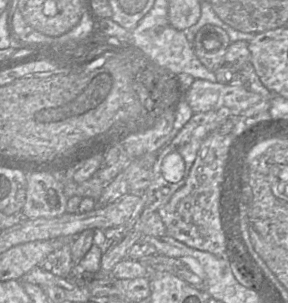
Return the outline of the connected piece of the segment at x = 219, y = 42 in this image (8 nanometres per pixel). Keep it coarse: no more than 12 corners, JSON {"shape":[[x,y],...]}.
{"shape":[[206,24],[193,41],[199,61],[210,71],[224,63],[230,38]]}

